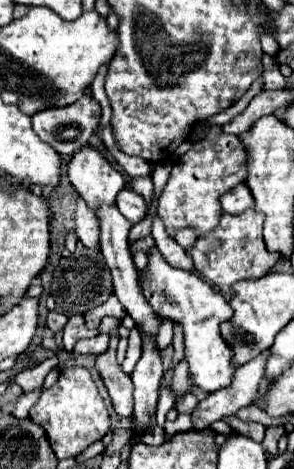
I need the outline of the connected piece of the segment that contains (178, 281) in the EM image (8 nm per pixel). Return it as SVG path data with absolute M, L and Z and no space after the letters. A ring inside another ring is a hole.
M157 246L149 254L145 270L139 272L139 284L143 288L143 296L147 298L155 314L159 314L159 320L169 320L173 322L173 326L181 326L185 346L183 360L189 364L189 376L193 380L193 386L201 388L207 394L213 394L221 388L229 388L237 366L233 364L231 346L227 346L219 332L219 324L231 318L233 314L227 300L219 292L215 292L205 280L201 280L195 272L179 270L167 264Z

